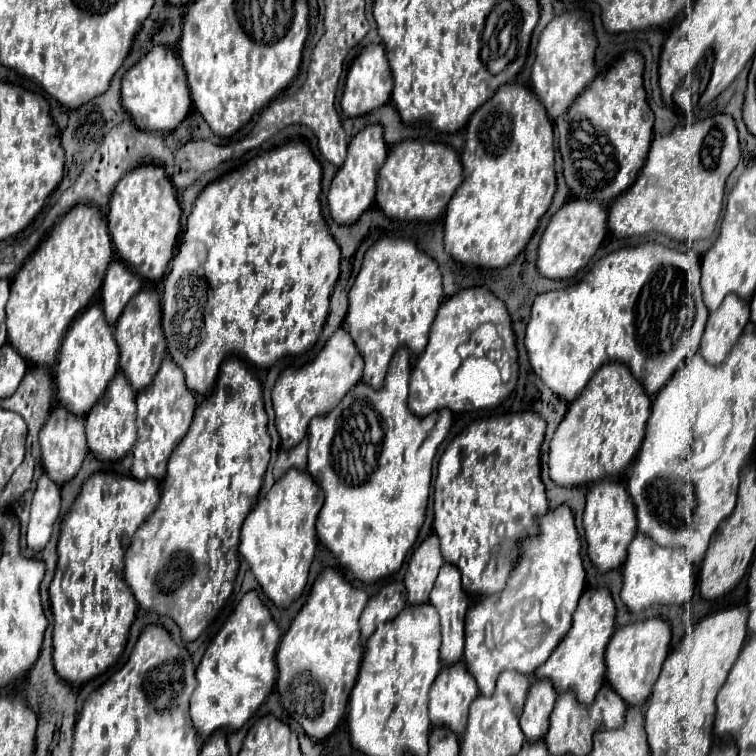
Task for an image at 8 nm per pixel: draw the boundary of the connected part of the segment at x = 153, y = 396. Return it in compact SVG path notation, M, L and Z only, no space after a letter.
M166 358L162 362L154 382L136 396L136 406L138 406L138 414L136 414L138 440L136 440L136 446L132 452L134 454L132 476L136 480L154 478L160 482L166 476L166 462L168 462L174 446L178 444L178 440L182 440L182 436L188 432L188 428L192 424L192 416L196 410L196 398L186 388L182 370L170 358Z

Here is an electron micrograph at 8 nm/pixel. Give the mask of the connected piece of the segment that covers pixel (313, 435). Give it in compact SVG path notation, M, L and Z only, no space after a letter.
M400 348L388 368L382 390L374 390L360 382L344 400L326 416L310 422L310 448L308 448L308 474L324 490L324 506L316 522L318 540L334 554L338 564L346 568L356 580L372 584L400 570L408 550L414 546L418 532L426 518L432 464L438 446L448 436L452 426L452 412L438 412L434 426L422 426L422 418L408 410L408 380L410 380L410 352Z

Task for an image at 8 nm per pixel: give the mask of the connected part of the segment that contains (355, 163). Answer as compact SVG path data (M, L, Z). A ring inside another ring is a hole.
M370 124L362 132L358 132L352 142L348 144L348 156L338 174L332 180L330 192L328 192L328 204L330 204L330 214L338 224L354 224L374 202L376 196L376 174L380 166L384 164L388 156L388 146L382 136L382 126L380 124Z

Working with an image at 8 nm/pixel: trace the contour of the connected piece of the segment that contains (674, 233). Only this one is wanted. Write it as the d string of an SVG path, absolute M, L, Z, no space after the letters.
M716 114L692 126L676 128L666 136L656 136L650 146L648 160L642 172L638 174L638 180L628 188L628 192L624 192L612 202L608 214L608 230L616 238L632 238L632 236L644 236L656 232L688 244L702 238L710 238L716 228L718 216L722 212L726 178L736 168L738 160L740 160L738 130L734 118L728 114Z

